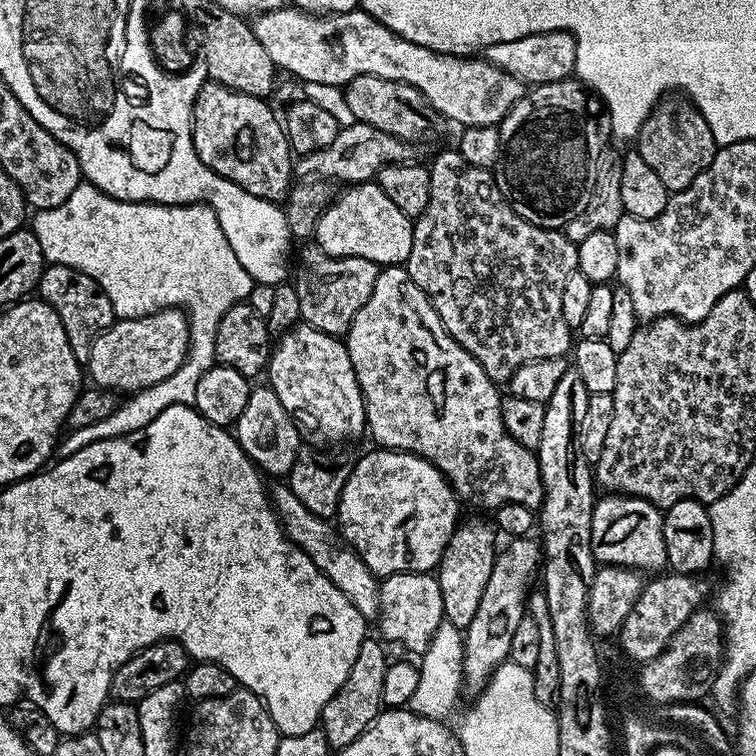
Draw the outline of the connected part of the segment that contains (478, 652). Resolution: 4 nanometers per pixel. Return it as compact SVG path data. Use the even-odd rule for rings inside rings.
M516 538L508 549L501 551L494 562L494 570L490 574L490 582L486 582L486 590L482 593L482 602L474 614L474 622L463 629L464 637L464 680L480 680L484 682L491 677L499 664L509 659L512 650L514 630L526 620L526 605L530 595L528 583L532 580L532 571L542 564L542 548L532 538Z

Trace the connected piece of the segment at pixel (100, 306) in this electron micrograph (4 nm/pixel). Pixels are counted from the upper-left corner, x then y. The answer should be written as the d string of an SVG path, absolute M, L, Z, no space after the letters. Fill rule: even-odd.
M48 264L38 285L38 296L56 311L58 318L62 318L62 330L66 330L66 339L70 342L70 350L74 350L74 358L81 366L87 365L94 342L117 319L116 311L112 309L110 298L106 298L102 286L98 286L90 274L82 274L82 270Z

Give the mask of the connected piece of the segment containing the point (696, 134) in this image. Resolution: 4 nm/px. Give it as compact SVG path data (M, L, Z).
M687 98L661 99L640 127L638 137L638 150L642 158L646 158L646 166L662 178L662 186L666 186L669 193L686 190L686 186L710 166L717 147L706 118Z

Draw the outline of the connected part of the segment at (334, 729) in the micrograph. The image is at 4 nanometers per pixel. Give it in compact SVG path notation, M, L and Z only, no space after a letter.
M365 638L362 646L358 646L358 658L354 658L354 666L350 666L346 682L342 682L334 698L330 698L322 710L319 727L326 730L329 749L339 750L350 746L350 742L359 738L382 711L382 682L385 681L390 660L384 657L385 645L379 639L376 640Z

